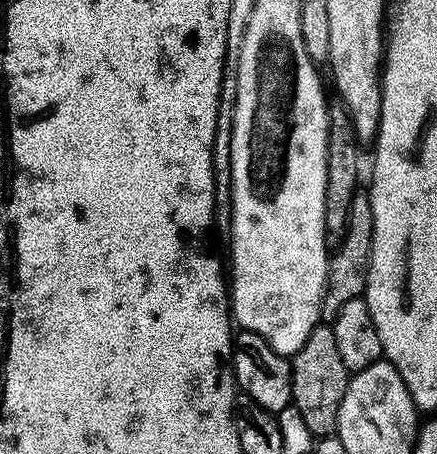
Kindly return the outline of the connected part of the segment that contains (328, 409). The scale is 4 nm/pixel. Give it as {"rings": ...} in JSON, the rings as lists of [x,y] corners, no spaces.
{"rings":[[[319,323],[314,326],[304,347],[299,353],[295,353],[290,367],[290,382],[292,383],[292,403],[296,411],[300,411],[300,416],[304,418],[304,424],[308,426],[308,431],[312,431],[315,438],[329,437],[338,428],[338,412],[340,403],[344,399],[344,391],[348,387],[352,374],[344,367],[344,362],[340,359],[340,351],[336,351],[336,335],[329,324]]]}

